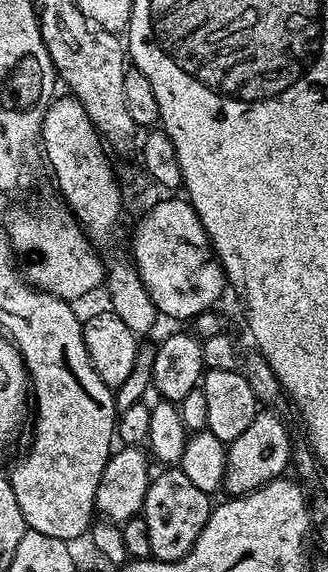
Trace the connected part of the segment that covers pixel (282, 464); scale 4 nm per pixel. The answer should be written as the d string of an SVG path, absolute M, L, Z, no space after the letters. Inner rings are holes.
M273 410L258 411L257 417L239 434L239 438L228 441L225 454L224 491L230 497L246 496L256 488L270 484L272 480L286 475L285 467L290 467L294 441L289 438L289 428L273 413Z

